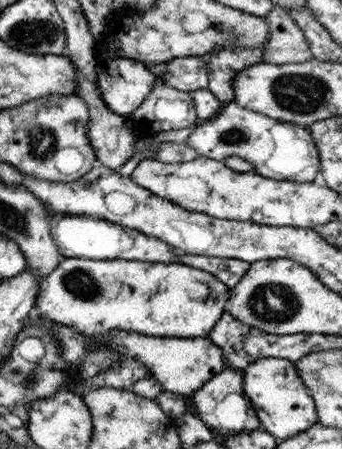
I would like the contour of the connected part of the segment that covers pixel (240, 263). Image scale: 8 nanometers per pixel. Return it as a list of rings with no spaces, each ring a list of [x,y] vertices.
[[[181,252],[180,255],[177,255],[177,258],[183,265],[209,272],[228,288],[233,288],[250,266],[250,263],[244,260],[189,255]]]

